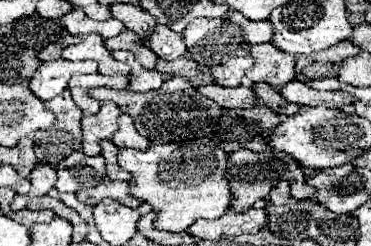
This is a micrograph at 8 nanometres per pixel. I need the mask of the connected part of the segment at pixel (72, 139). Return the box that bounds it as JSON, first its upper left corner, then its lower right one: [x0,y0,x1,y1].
[34,88,82,166]

